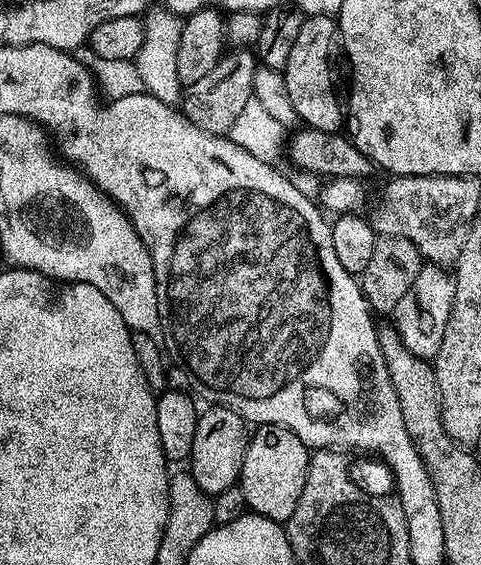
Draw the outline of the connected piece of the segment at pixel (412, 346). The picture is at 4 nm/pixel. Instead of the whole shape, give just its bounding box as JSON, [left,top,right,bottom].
[393,263,455,361]

